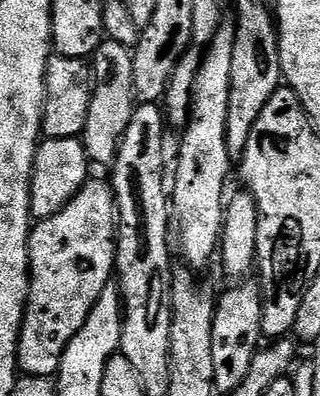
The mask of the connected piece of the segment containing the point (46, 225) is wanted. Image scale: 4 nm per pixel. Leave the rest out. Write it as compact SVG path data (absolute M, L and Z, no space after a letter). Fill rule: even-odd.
M108 180L86 181L84 187L51 219L36 222L29 230L29 294L17 340L17 368L27 377L52 378L57 372L63 351L71 339L87 323L91 307L103 295L115 273L117 260L117 197Z

